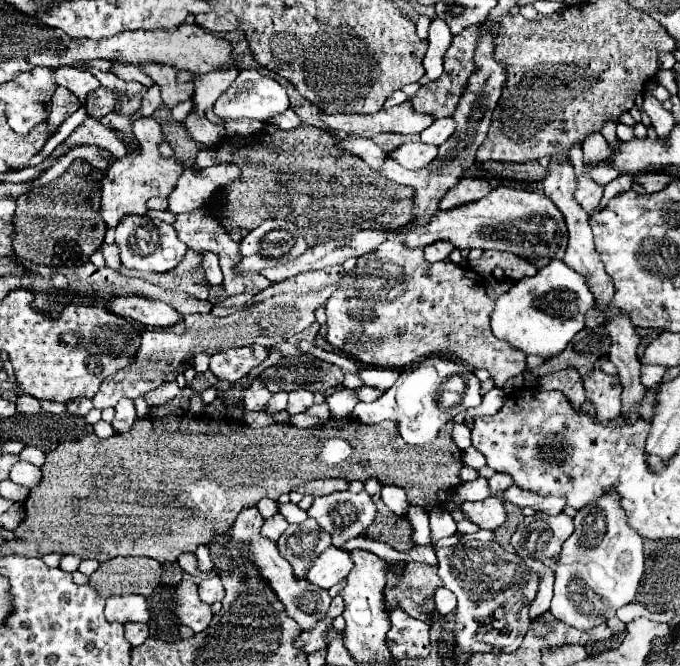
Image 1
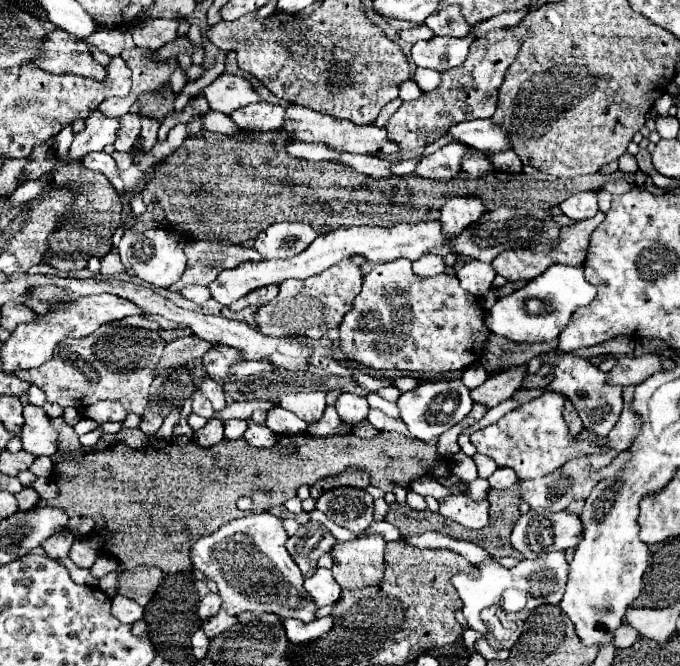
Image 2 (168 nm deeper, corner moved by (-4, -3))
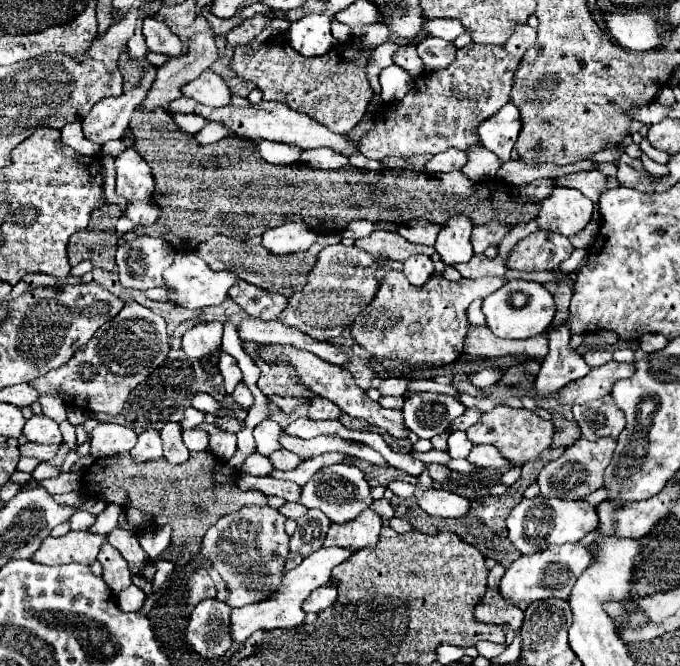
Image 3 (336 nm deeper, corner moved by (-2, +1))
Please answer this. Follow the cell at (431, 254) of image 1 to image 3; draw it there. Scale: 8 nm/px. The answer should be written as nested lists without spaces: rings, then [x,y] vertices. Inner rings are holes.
[[[414,254],[404,262],[404,270],[402,272],[410,280],[410,284],[422,286],[434,274],[434,262],[430,260],[430,256]]]

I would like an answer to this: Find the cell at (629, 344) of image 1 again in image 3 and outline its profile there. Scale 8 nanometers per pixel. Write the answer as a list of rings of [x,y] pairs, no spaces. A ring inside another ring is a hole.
[[[604,436],[594,442],[588,442],[584,438],[576,440],[572,446],[564,450],[564,454],[558,460],[552,460],[542,468],[536,480],[536,484],[540,486],[540,494],[544,498],[560,498],[560,500],[580,500],[592,494],[602,486],[602,474],[612,460],[614,448],[616,448],[616,440],[610,436]]]

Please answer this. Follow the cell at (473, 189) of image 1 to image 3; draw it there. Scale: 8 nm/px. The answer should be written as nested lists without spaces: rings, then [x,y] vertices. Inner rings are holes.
[[[464,214],[452,216],[440,230],[434,248],[438,250],[440,258],[450,266],[456,262],[468,262],[472,256],[470,244],[472,220]]]

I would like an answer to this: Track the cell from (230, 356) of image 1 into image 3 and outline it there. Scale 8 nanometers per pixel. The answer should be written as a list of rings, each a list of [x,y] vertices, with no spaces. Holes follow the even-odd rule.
[[[204,322],[194,326],[182,336],[182,350],[188,358],[206,358],[214,356],[222,344],[222,324]]]

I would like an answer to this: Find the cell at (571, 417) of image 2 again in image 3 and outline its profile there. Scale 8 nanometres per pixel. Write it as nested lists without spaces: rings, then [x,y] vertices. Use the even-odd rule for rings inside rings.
[[[552,412],[552,422],[556,426],[556,434],[554,434],[554,444],[552,448],[560,448],[560,446],[572,446],[578,438],[580,438],[580,428],[576,422],[566,420],[562,414]]]

